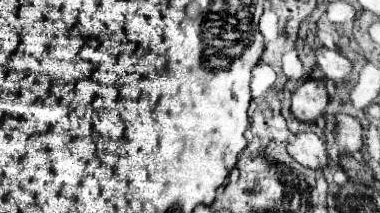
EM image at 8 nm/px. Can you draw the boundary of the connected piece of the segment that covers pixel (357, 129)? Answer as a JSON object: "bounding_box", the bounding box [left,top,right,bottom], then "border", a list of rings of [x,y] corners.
{"bounding_box":[335,114,363,156],"border":[[[335,114],[335,128],[337,128],[335,142],[337,142],[339,152],[359,156],[363,148],[363,128],[359,120],[347,114]]]}

